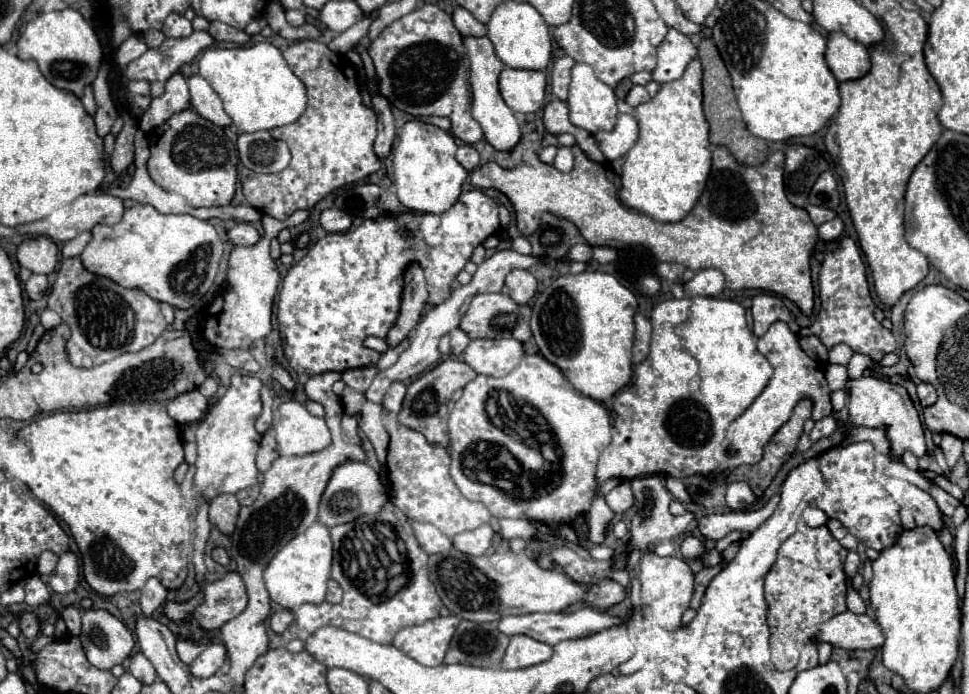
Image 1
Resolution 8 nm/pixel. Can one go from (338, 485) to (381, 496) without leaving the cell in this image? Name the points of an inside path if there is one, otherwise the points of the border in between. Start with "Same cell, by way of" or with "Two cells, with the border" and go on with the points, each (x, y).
Same cell, by way of (355, 477)

